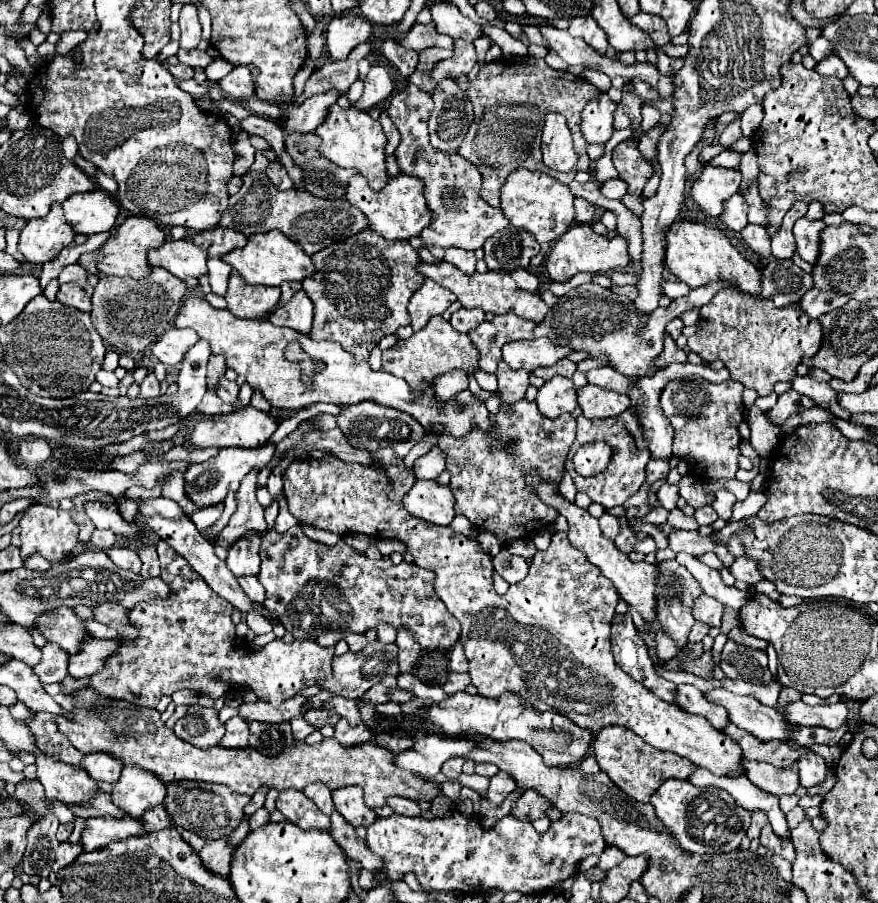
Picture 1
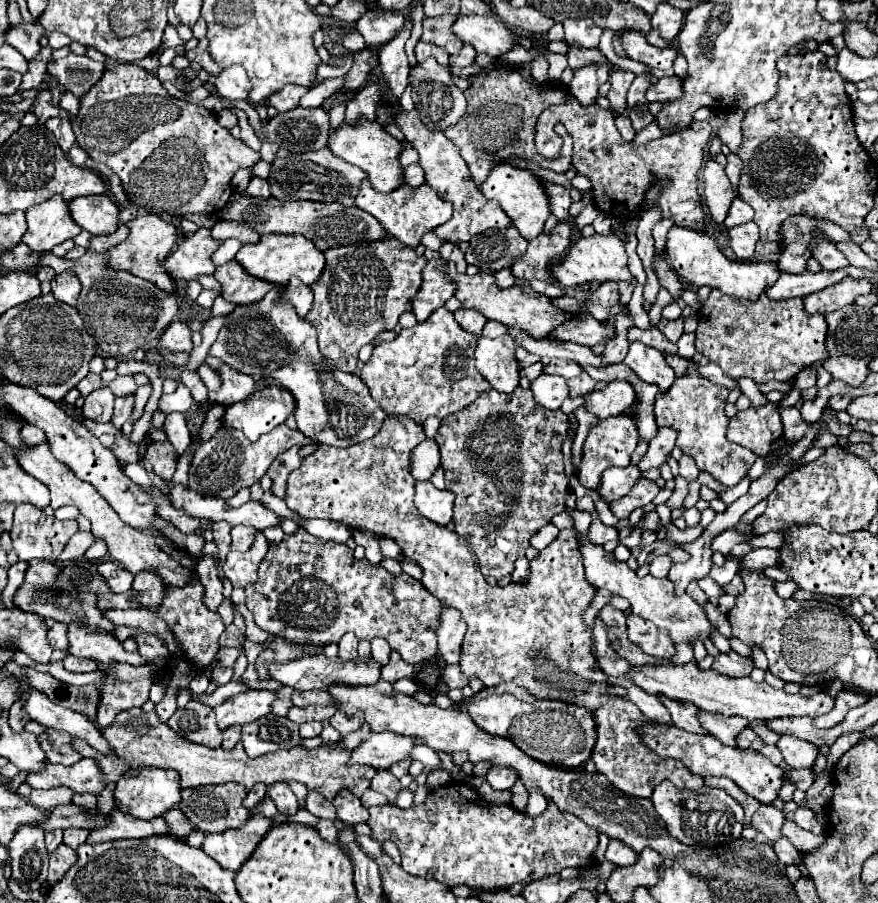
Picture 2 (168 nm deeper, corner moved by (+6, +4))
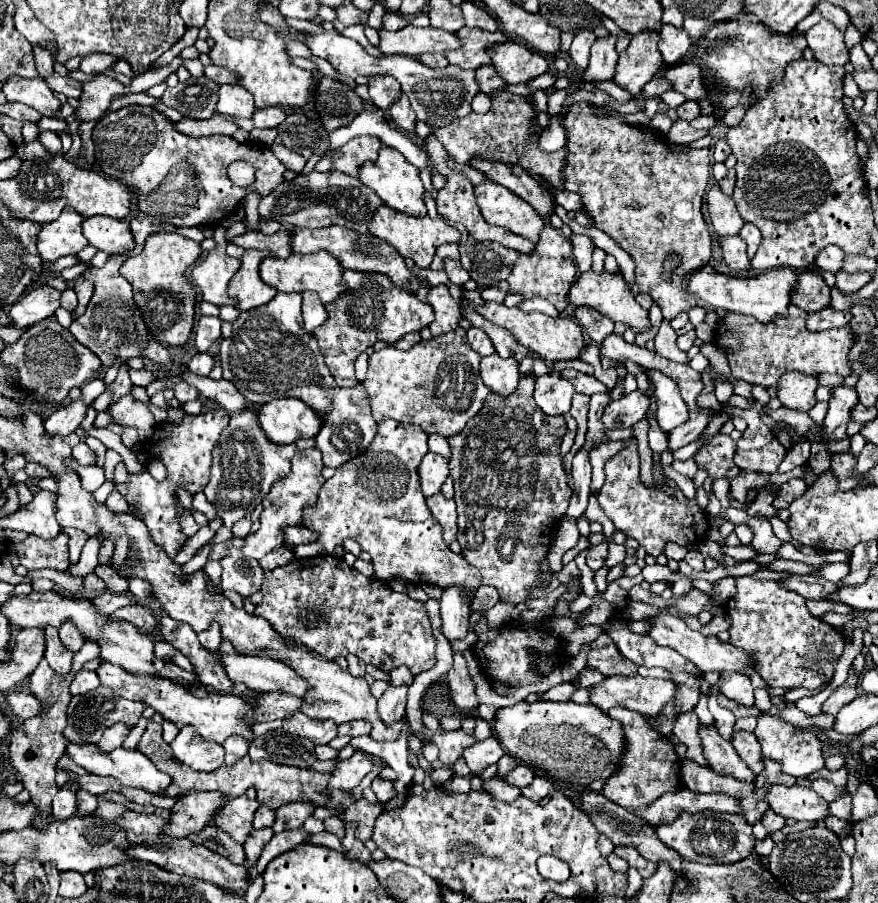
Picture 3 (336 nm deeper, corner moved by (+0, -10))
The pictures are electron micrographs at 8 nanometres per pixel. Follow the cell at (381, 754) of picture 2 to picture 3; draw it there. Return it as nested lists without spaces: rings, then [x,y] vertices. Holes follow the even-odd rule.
[[[356,751],[350,759],[338,761],[330,779],[330,789],[352,791],[354,787],[358,787],[362,777],[368,775],[374,767],[386,767],[386,763],[376,755],[370,755],[366,751]]]

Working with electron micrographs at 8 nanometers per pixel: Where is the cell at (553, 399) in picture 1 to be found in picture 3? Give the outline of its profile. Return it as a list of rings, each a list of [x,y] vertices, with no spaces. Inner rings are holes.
[[[550,373],[536,379],[534,399],[546,415],[564,415],[570,411],[574,387],[570,381],[562,379],[560,373]]]

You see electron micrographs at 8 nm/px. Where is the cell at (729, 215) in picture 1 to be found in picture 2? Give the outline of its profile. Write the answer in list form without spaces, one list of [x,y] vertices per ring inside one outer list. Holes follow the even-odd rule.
[[[736,197],[734,203],[732,203],[732,207],[730,207],[730,211],[728,211],[728,217],[726,217],[724,225],[726,225],[726,227],[736,227],[736,225],[742,225],[742,223],[752,221],[752,217],[754,217],[754,209],[752,209],[750,205],[742,203],[742,201]]]

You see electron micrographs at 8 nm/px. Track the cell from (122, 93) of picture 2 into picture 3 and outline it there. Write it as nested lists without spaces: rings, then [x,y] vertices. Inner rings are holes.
[[[128,105],[118,111],[106,113],[92,129],[92,139],[94,139],[94,157],[100,165],[100,169],[126,183],[136,195],[138,209],[144,215],[154,217],[160,223],[174,223],[176,227],[200,227],[200,225],[220,225],[236,207],[238,203],[246,197],[250,191],[258,191],[262,195],[268,195],[270,191],[276,189],[276,185],[282,181],[282,173],[286,167],[276,159],[276,155],[266,149],[266,147],[254,147],[250,143],[238,143],[232,137],[226,135],[210,135],[210,137],[186,137],[184,133],[176,131],[174,123],[158,113],[150,105]],[[234,161],[248,161],[256,169],[256,181],[252,187],[238,187],[230,181],[226,175],[226,169]]]

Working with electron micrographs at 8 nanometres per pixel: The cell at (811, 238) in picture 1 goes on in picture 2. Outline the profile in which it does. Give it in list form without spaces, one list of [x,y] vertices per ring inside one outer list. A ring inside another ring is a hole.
[[[820,237],[812,239],[812,253],[814,253],[814,259],[818,259],[822,269],[826,271],[836,271],[848,265],[848,259],[828,239],[820,239]]]

